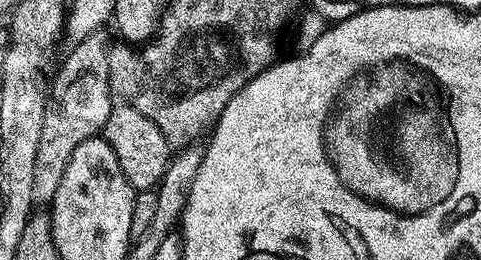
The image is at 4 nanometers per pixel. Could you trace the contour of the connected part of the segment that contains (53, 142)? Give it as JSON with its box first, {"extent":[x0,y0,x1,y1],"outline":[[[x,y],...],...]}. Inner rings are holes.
{"extent":[33,31,114,207],"outline":[[[97,31],[86,39],[75,42],[64,61],[64,66],[56,73],[56,86],[46,101],[44,119],[42,121],[42,139],[38,139],[38,151],[34,163],[34,195],[33,202],[37,206],[44,207],[49,204],[58,189],[58,183],[62,181],[62,171],[66,171],[66,163],[70,163],[70,155],[74,155],[74,149],[80,143],[103,134],[106,123],[110,119],[114,108],[114,94],[109,81],[110,46],[104,42],[103,32]]]}

